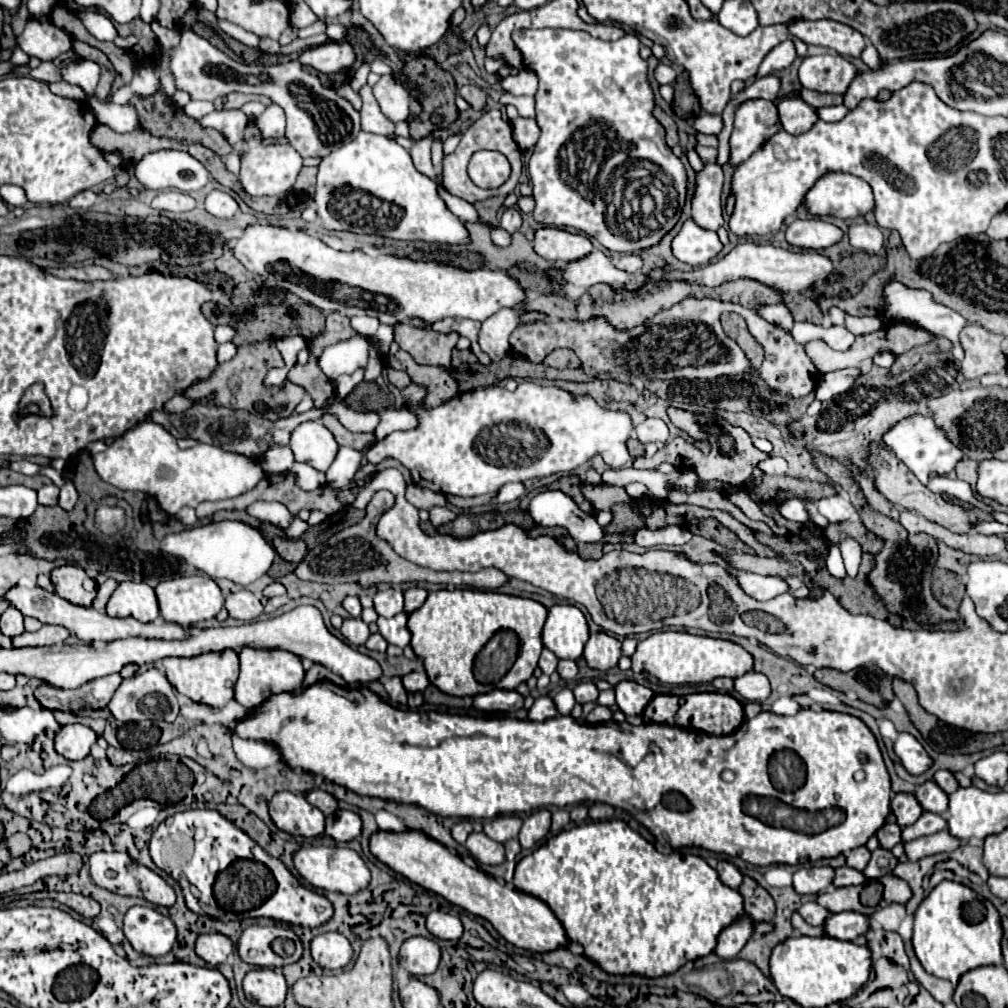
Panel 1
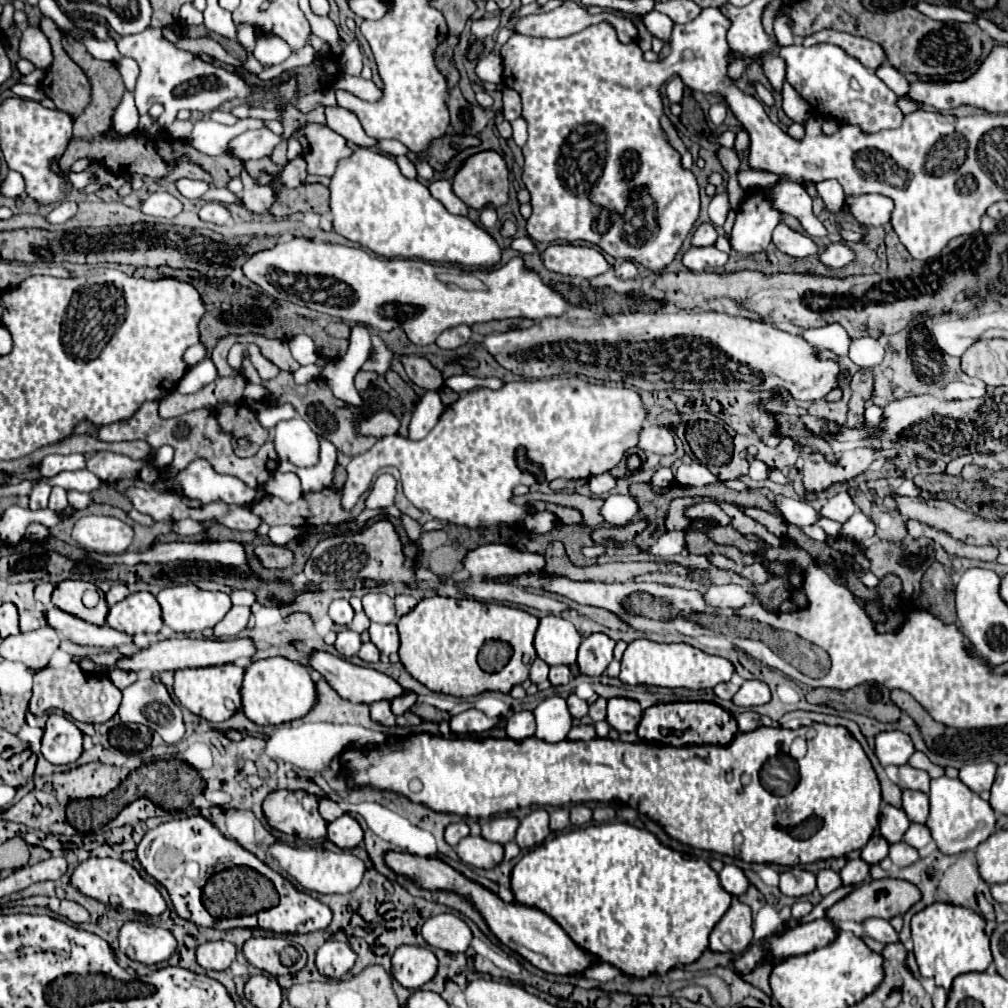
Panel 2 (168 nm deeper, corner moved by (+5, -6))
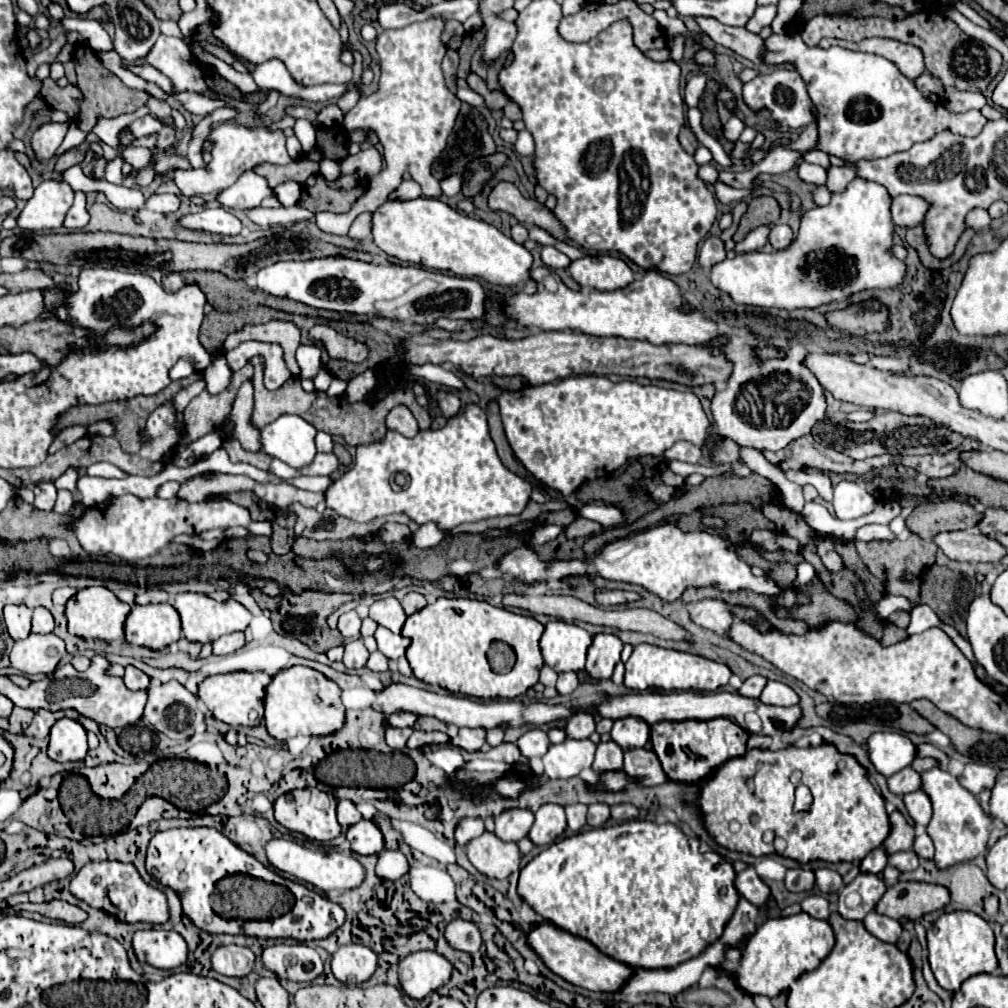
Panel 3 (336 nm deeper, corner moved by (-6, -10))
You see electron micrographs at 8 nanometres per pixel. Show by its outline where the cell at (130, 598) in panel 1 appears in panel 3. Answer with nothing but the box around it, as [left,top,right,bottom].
[124,604,180,648]

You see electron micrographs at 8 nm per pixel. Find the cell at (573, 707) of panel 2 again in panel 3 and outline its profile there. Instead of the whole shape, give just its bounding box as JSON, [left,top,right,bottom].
[566,710,596,738]

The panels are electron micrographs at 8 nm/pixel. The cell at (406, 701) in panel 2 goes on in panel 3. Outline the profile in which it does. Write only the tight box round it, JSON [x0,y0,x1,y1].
[388,712,416,728]

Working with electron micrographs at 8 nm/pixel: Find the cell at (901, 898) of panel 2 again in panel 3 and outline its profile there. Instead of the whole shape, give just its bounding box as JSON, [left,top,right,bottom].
[874,882,950,924]

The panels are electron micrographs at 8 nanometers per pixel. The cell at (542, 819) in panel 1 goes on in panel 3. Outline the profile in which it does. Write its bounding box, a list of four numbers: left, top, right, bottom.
[528,804,566,846]

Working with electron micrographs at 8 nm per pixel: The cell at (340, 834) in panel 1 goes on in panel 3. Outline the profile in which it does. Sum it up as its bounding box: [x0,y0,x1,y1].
[346,820,384,854]

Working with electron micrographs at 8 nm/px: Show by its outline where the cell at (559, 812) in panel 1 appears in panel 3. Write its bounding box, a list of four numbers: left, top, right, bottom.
[566,804,588,832]

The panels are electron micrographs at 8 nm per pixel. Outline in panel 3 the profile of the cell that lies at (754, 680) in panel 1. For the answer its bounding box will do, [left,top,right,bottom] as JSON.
[760,680,798,706]

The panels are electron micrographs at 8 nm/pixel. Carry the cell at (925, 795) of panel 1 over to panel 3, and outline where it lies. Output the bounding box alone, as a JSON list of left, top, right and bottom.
[904,792,932,826]

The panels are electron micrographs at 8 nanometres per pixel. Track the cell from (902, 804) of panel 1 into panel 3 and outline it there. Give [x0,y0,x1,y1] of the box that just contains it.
[884,810,914,854]

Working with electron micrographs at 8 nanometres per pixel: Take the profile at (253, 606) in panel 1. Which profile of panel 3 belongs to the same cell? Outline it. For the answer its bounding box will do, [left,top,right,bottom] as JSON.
[214,632,246,654]

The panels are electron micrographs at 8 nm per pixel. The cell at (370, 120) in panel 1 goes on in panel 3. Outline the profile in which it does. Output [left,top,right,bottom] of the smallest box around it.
[316,18,460,234]

